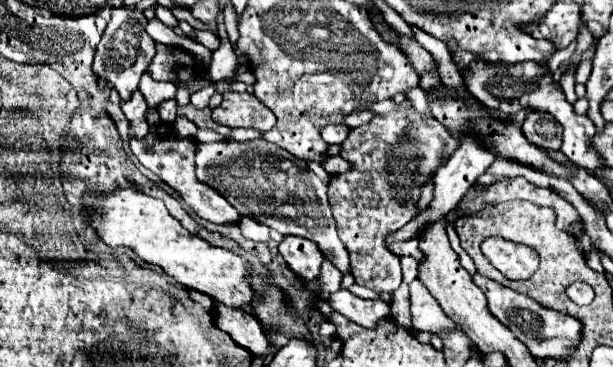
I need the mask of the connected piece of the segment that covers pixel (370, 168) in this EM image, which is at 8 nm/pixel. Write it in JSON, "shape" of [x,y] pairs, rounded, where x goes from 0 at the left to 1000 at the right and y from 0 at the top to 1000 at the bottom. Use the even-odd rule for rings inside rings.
{"shape":[[[639,302],[639,308],[630,308],[630,313],[610,313],[610,324],[607,324],[604,335],[574,351],[571,368],[568,368],[568,379],[558,390],[558,417],[555,417],[555,422],[558,422],[561,433],[568,433],[568,439],[577,450],[577,460],[574,460],[571,471],[545,477],[542,493],[538,493],[538,504],[535,504],[535,548],[538,548],[542,580],[545,580],[545,602],[548,602],[548,619],[551,619],[551,646],[555,646],[555,657],[561,662],[561,673],[568,678],[568,689],[571,689],[571,738],[574,738],[574,749],[577,749],[577,760],[581,760],[584,777],[600,782],[600,787],[607,787],[607,793],[613,793],[613,798],[623,798],[623,793],[646,793],[646,787],[653,782],[653,766],[656,766],[656,755],[653,755],[653,706],[649,706],[643,689],[636,689],[636,684],[630,678],[630,640],[636,640],[639,629],[653,624],[656,613],[662,613],[662,608],[675,591],[675,559],[679,559],[679,548],[682,548],[685,510],[688,510],[688,504],[698,493],[698,482],[718,455],[721,433],[724,433],[728,422],[734,422],[734,411],[741,411],[741,406],[747,401],[747,384],[741,384],[741,379],[734,373],[734,362],[728,357],[728,346],[724,346],[724,357],[721,357],[721,341],[718,341],[718,335],[711,335],[708,324],[698,324],[698,330],[701,330],[701,335],[698,335],[701,346],[711,341],[711,357],[715,357],[715,362],[692,362],[692,357],[679,351],[679,341],[662,341],[662,302]]]}

